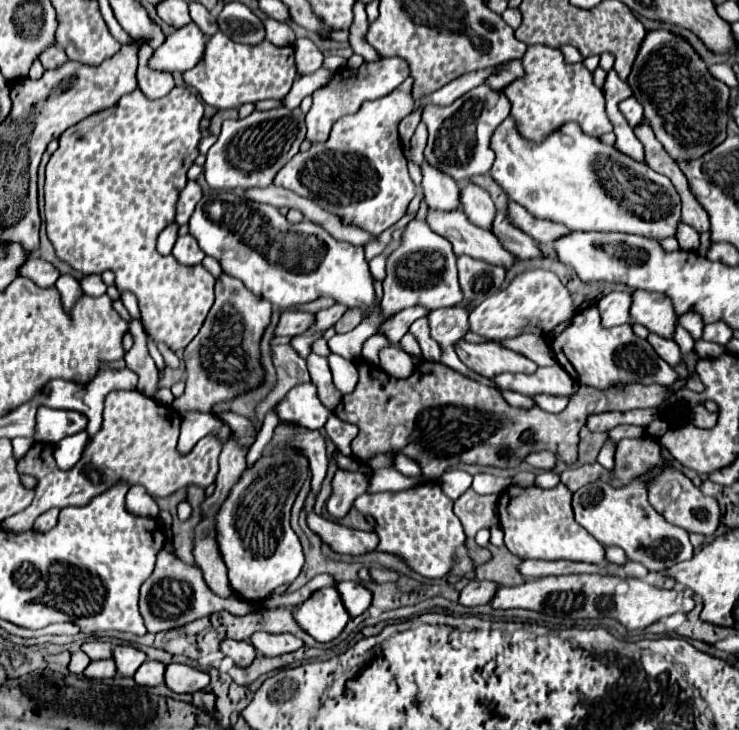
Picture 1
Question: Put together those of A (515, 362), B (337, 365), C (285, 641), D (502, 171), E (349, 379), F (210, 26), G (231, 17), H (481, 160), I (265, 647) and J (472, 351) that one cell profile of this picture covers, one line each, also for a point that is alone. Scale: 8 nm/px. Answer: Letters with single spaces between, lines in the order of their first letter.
A J
B E
C I
D
F
G
H

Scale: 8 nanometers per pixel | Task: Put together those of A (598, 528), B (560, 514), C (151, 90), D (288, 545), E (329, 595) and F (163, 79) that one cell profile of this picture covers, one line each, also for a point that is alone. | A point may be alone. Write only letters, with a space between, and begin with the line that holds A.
A
B
C F
D
E

